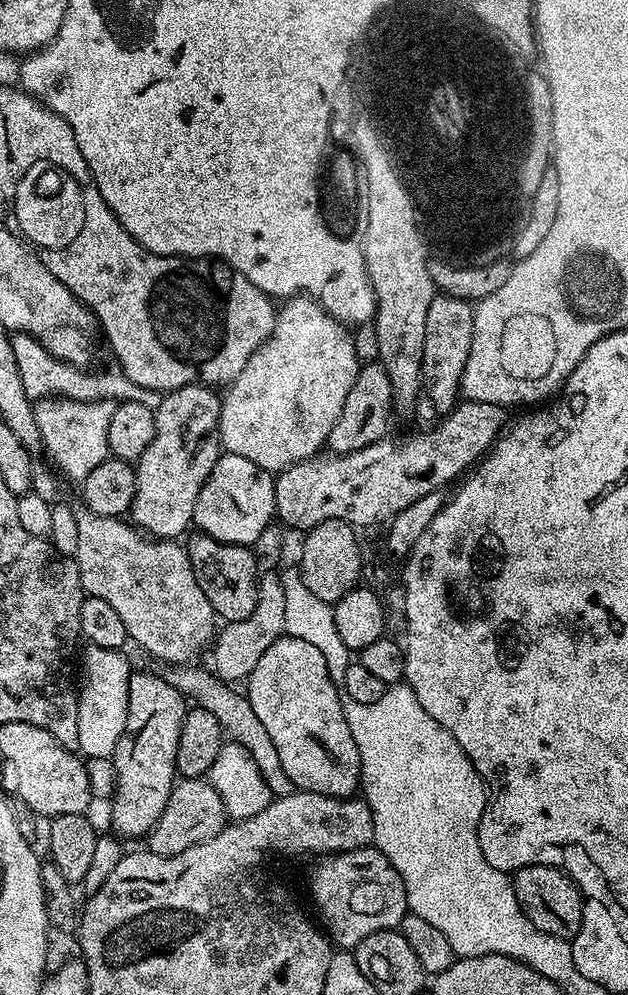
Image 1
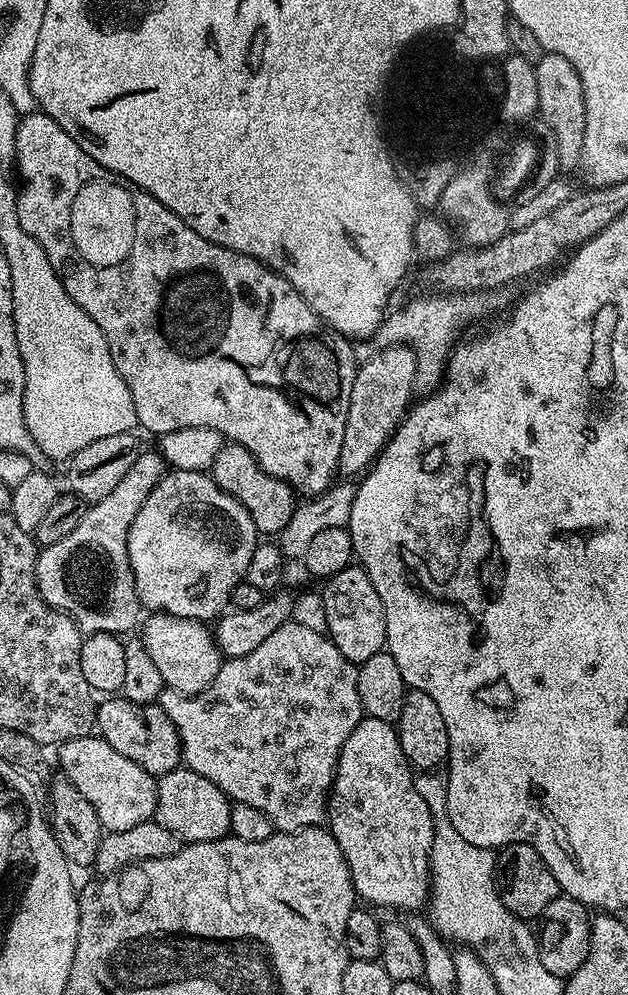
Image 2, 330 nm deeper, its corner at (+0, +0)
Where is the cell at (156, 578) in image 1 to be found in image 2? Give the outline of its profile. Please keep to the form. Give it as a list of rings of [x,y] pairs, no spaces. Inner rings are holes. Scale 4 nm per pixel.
[[[157,612],[149,617],[148,621],[146,621],[147,619],[143,621],[145,624],[142,639],[154,666],[158,666],[158,674],[162,674],[164,686],[181,692],[184,696],[197,696],[199,692],[206,690],[210,686],[210,682],[214,682],[222,663],[222,653],[220,647],[216,645],[213,629],[207,623],[199,620],[178,618],[165,612]]]

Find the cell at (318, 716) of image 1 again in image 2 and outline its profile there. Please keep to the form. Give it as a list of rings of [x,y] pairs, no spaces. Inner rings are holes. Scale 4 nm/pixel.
[[[368,716],[360,720],[358,726],[354,726],[350,738],[346,738],[336,763],[336,776],[332,780],[326,824],[338,846],[342,846],[346,866],[350,866],[354,890],[365,905],[373,909],[401,908],[404,914],[411,914],[419,913],[423,904],[425,907],[429,903],[436,827],[430,806],[426,806],[426,798],[418,794],[414,769],[406,754],[402,754],[395,727],[382,718]]]

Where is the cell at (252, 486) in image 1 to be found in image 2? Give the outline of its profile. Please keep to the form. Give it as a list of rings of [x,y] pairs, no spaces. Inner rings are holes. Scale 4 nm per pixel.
[[[190,470],[165,471],[164,476],[152,490],[146,502],[142,502],[142,510],[138,510],[138,518],[130,526],[128,535],[128,557],[130,558],[130,570],[134,574],[134,586],[141,605],[153,613],[165,612],[178,618],[190,618],[201,622],[212,622],[217,619],[229,607],[232,599],[232,591],[241,584],[246,574],[246,566],[250,566],[250,554],[254,554],[258,543],[258,533],[250,514],[230,494],[226,494],[215,484],[208,472],[191,472]]]

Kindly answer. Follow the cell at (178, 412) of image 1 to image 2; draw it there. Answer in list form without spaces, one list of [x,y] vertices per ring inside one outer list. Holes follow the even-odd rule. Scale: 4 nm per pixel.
[[[141,451],[134,466],[126,470],[118,486],[106,498],[89,503],[82,514],[82,522],[62,538],[62,542],[45,544],[36,557],[36,585],[42,598],[54,610],[72,617],[81,633],[111,632],[128,634],[141,619],[142,605],[128,557],[128,535],[142,502],[166,471],[159,451]]]

